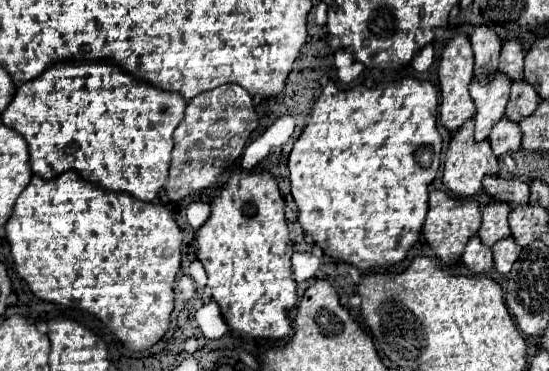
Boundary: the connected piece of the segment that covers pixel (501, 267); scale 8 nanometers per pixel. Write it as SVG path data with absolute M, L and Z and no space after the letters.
M503 238L499 240L495 246L493 246L493 260L495 260L495 270L499 274L509 274L513 262L519 258L521 254L521 248L515 244L515 240L509 238Z

